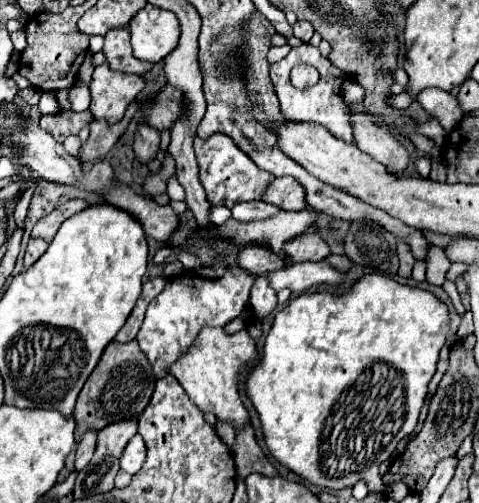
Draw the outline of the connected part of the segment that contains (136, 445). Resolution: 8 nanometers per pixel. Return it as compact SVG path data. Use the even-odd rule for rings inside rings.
M134 435L120 457L120 467L122 467L122 471L134 475L140 471L144 459L146 459L146 445L140 435Z

